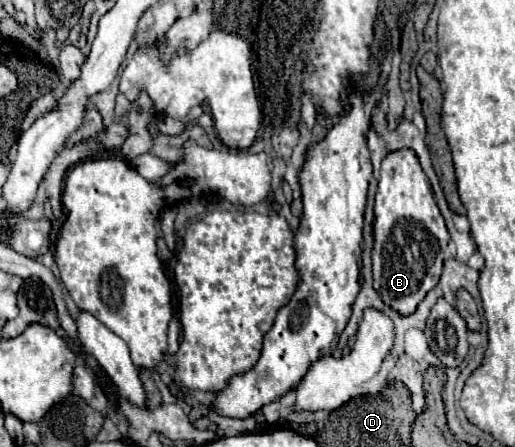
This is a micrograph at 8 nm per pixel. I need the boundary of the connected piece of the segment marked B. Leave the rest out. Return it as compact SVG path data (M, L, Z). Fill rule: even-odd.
M412 148L394 150L382 160L374 214L374 288L388 306L408 316L438 284L444 250L450 240L444 218L434 202L432 186Z

